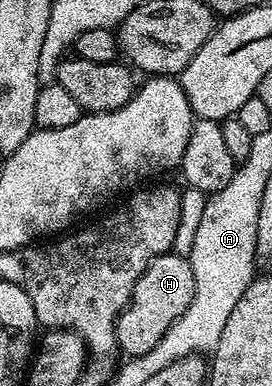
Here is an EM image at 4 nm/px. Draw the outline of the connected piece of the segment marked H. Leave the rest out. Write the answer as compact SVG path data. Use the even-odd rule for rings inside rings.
M167 253L156 257L144 269L140 281L136 281L136 289L132 289L132 297L128 305L120 313L114 332L118 338L118 350L123 356L133 357L149 353L160 345L160 339L168 329L192 305L192 297L196 293L196 277L192 277L192 265L189 258L175 253Z

